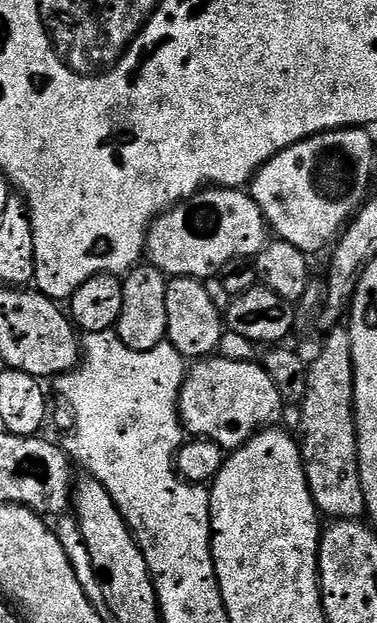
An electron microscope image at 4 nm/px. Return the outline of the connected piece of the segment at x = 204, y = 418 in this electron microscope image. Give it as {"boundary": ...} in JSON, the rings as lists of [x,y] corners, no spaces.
{"boundary":[[[204,358],[191,365],[180,391],[180,423],[187,435],[203,438],[223,450],[241,448],[261,428],[279,425],[286,401],[263,363]]]}

